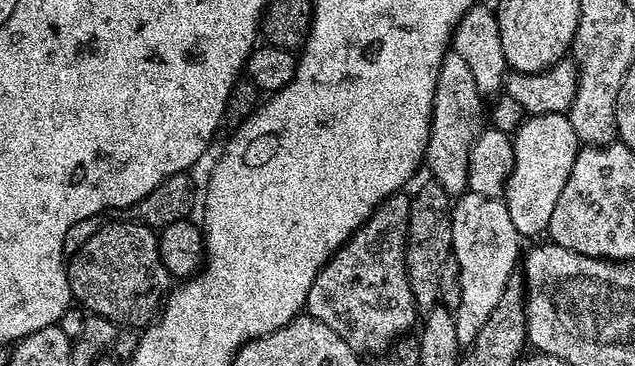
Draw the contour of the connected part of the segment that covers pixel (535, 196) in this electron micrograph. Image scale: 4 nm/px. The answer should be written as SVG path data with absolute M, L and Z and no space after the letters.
M535 114L527 117L512 135L515 162L511 174L507 176L504 201L508 208L508 216L512 216L512 224L516 224L519 236L526 234L545 235L550 228L552 211L556 208L556 200L560 200L560 192L564 192L564 184L568 184L568 176L572 172L572 164L576 164L576 156L580 143L566 114Z

